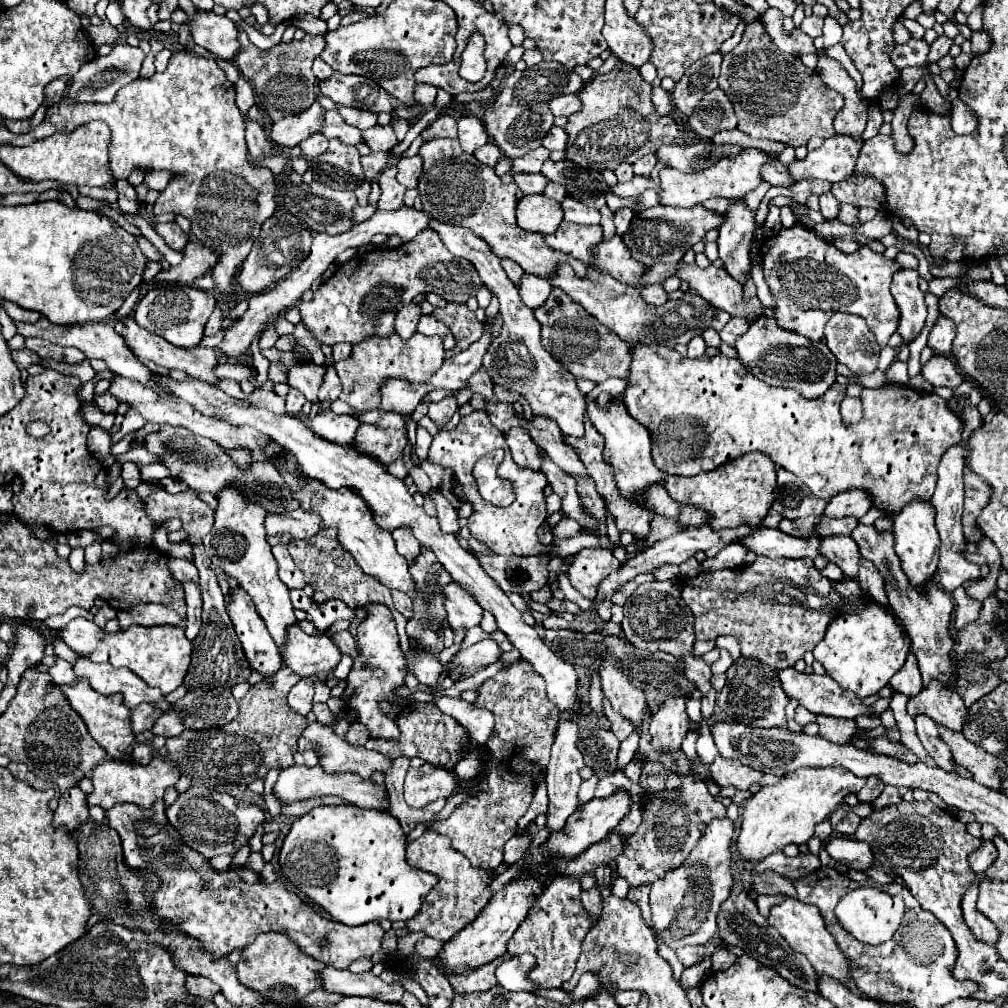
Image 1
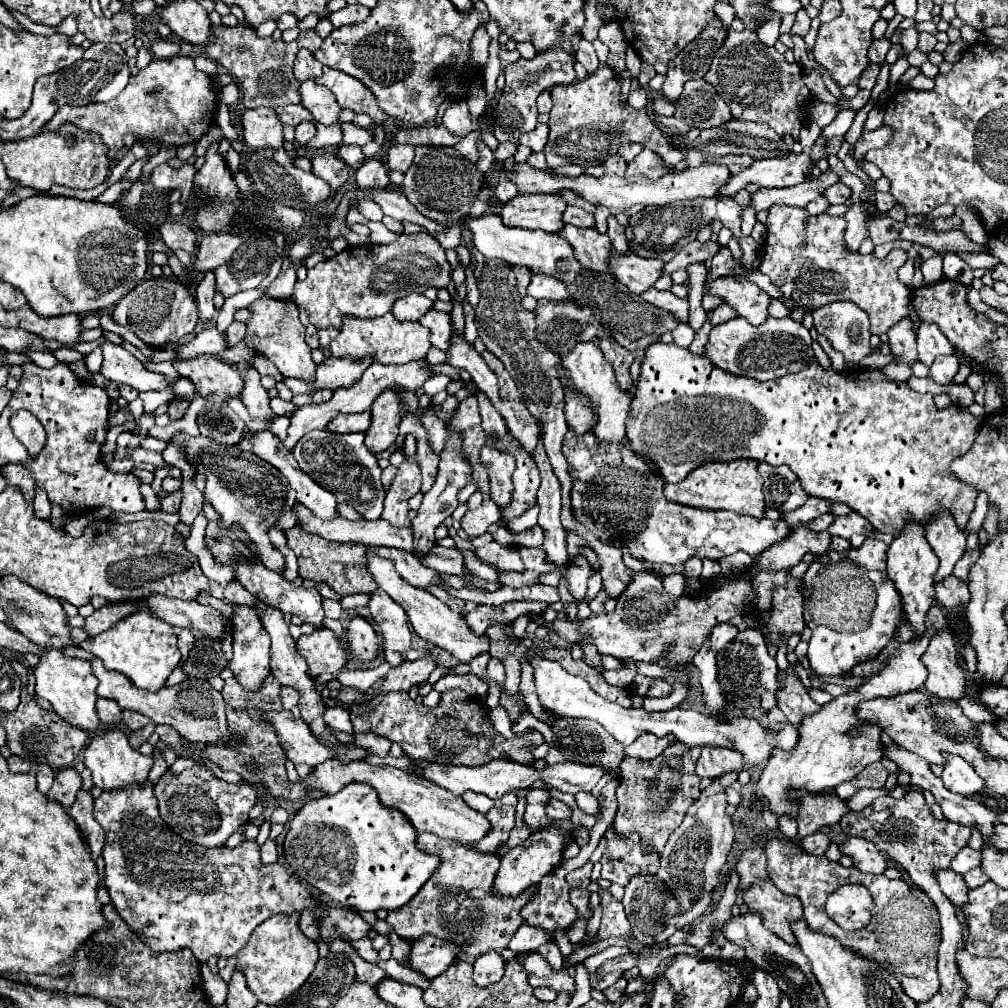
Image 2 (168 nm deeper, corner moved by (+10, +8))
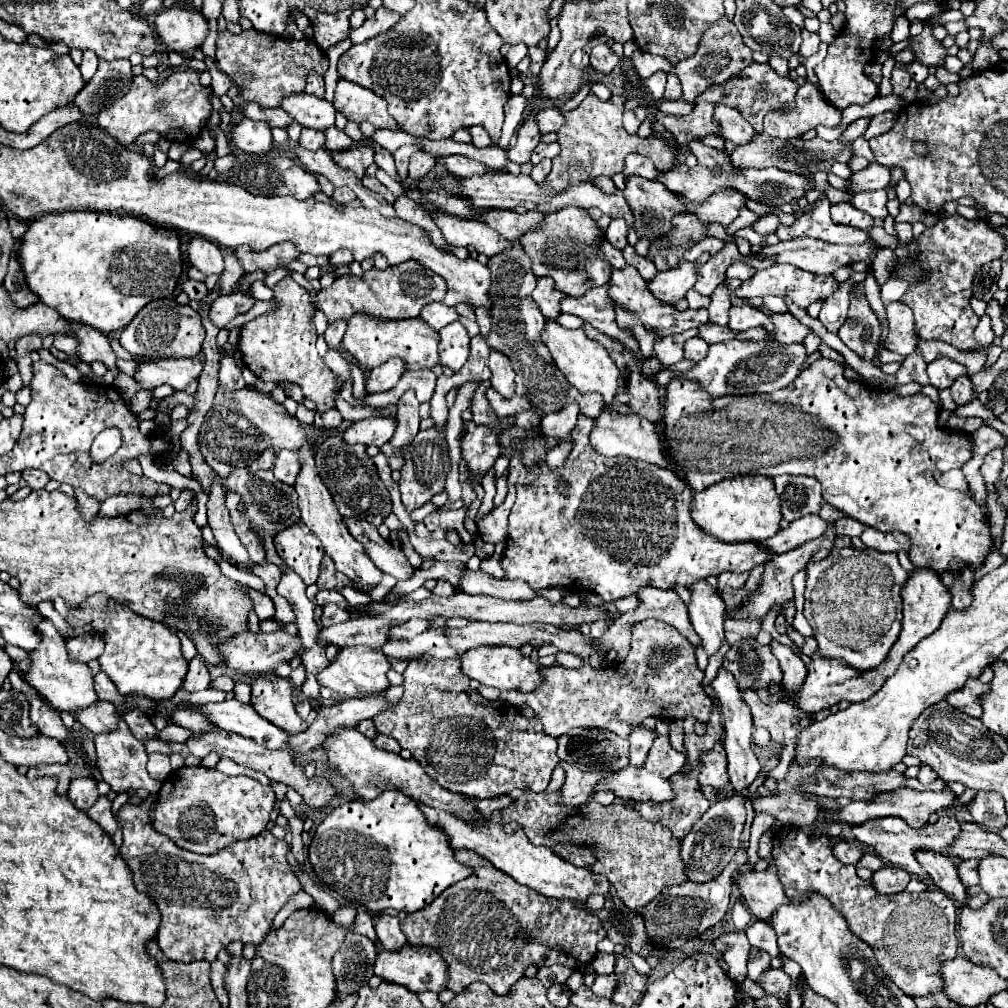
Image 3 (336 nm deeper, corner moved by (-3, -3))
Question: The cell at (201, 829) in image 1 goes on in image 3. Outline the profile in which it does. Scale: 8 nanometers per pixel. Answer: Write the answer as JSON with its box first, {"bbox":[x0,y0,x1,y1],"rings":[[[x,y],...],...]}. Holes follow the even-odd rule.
{"bbox":[153,766,275,854],"rings":[[[183,766],[181,770],[171,772],[163,780],[163,786],[157,794],[153,826],[159,832],[167,834],[179,848],[189,848],[189,852],[197,854],[215,854],[225,850],[229,844],[235,844],[237,840],[249,840],[257,836],[257,832],[263,832],[269,822],[273,804],[275,804],[275,792],[249,776],[225,776],[219,770],[205,770],[201,766],[195,768]]]}

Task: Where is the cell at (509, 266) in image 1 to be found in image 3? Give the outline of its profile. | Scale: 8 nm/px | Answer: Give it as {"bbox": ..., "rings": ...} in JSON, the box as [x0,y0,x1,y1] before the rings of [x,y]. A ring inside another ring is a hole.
{"bbox":[533,278,565,318],"rings":[[[539,278],[537,280],[537,288],[533,290],[533,300],[537,302],[537,306],[539,306],[539,310],[541,310],[541,314],[545,316],[545,318],[557,318],[559,314],[561,314],[561,310],[559,310],[559,300],[565,296],[563,292],[559,292],[559,290],[555,290],[555,286],[553,286],[553,280],[549,280],[549,278]]]}

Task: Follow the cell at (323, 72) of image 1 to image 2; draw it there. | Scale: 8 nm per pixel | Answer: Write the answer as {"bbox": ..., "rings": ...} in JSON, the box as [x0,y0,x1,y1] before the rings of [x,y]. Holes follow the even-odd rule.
{"bbox":[294,49,322,81],"rings":[[[300,49],[294,61],[294,77],[300,81],[316,79],[322,73],[322,65],[314,59],[314,55],[308,49]]]}

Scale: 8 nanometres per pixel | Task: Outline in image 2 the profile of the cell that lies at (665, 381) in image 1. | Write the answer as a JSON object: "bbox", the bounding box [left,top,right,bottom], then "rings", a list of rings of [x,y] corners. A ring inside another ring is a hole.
{"bbox":[626,343,984,537],"rings":[[[652,343],[642,361],[626,439],[632,451],[646,455],[660,467],[668,483],[678,483],[686,479],[692,469],[712,461],[754,459],[758,463],[766,461],[770,465],[788,465],[798,475],[808,495],[846,503],[852,511],[866,517],[878,531],[896,537],[908,521],[926,525],[942,509],[952,513],[960,531],[966,529],[978,491],[956,481],[956,477],[948,473],[948,463],[972,447],[982,423],[984,419],[970,415],[966,407],[950,405],[938,411],[930,393],[920,395],[912,391],[906,381],[890,381],[878,369],[854,371],[852,377],[832,369],[826,371],[818,361],[812,361],[800,373],[788,373],[780,379],[760,383],[748,377],[724,373],[712,367],[708,357],[694,355],[674,343]],[[706,397],[716,397],[726,405],[728,453],[716,453],[716,443],[712,453],[712,441],[708,445],[708,405],[706,423],[692,421],[692,413],[684,413],[684,405],[692,405],[692,401]]]}

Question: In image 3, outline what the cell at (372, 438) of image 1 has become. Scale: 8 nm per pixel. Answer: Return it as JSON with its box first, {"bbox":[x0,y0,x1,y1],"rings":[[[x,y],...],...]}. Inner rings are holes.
{"bbox":[389,392,419,448],"rings":[[[405,392],[397,402],[397,430],[389,444],[393,448],[403,448],[413,442],[413,438],[419,432],[419,402],[415,398],[415,392]]]}

